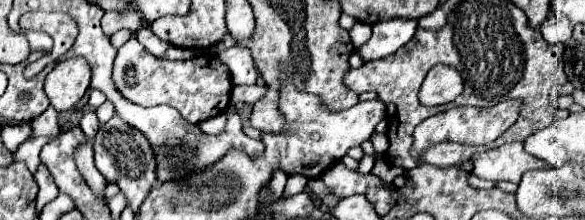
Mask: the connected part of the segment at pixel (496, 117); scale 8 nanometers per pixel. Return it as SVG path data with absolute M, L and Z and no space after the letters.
M502 101L488 109L484 109L484 107L482 109L480 107L454 107L444 113L432 115L426 121L422 121L414 131L414 145L416 145L414 155L420 155L422 147L430 147L440 141L460 141L462 144L474 146L488 145L496 141L516 121L518 111L520 111L520 101Z

